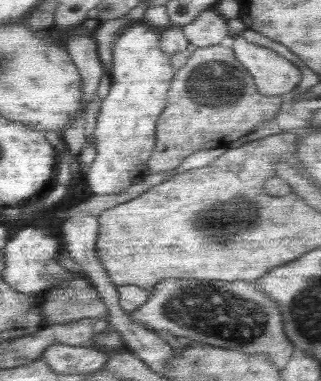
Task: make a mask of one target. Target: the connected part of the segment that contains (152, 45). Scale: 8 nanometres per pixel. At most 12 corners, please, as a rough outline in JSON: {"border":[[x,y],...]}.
{"border":[[143,20],[114,45],[83,175],[93,195],[151,175],[174,68]]}

